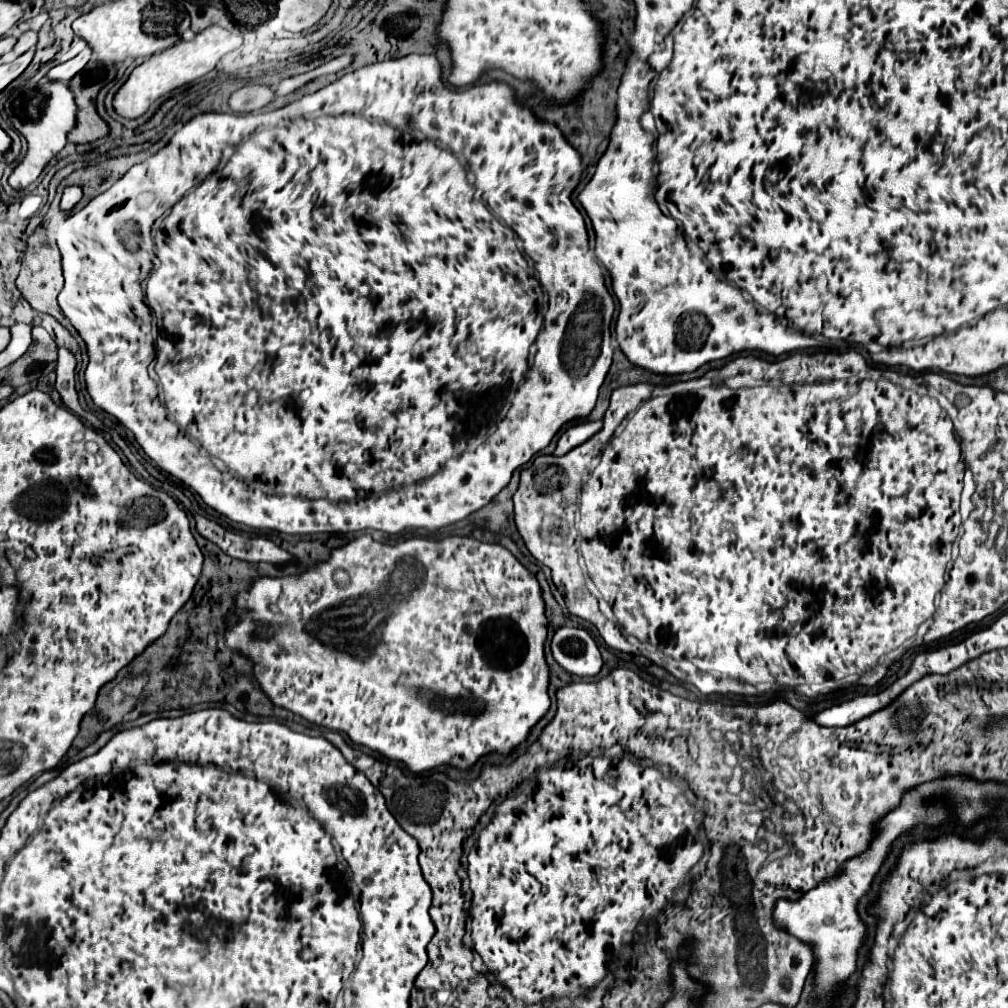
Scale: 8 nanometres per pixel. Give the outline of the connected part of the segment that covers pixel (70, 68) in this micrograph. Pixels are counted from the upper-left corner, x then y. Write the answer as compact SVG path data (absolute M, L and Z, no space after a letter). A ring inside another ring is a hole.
M84 49L84 51L78 53L74 59L70 59L70 61L66 61L66 63L60 63L60 65L52 67L52 69L48 71L46 77L48 77L50 81L68 83L88 61L90 61L90 49Z

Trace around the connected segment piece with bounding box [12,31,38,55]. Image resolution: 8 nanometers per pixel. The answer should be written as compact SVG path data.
M24 31L24 33L20 35L16 47L12 49L12 53L14 53L14 55L22 55L22 53L26 53L32 45L36 45L36 41L38 41L38 37L36 37L34 31Z

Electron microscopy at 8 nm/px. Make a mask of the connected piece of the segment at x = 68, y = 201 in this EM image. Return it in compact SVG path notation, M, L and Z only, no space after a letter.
M76 185L66 187L64 189L64 195L62 195L62 201L60 201L60 209L70 211L80 199L82 199L82 189L80 187L76 187Z

